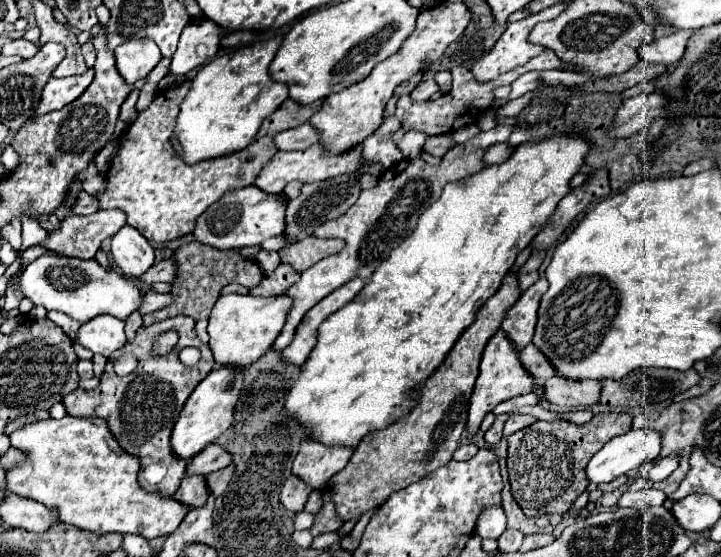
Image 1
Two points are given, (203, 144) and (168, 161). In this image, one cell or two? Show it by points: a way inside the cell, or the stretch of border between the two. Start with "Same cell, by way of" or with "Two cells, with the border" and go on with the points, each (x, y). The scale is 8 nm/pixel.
Two cells, with the border (179, 112), (171, 143), (176, 156), (181, 157), (184, 162), (194, 165), (204, 160), (221, 158), (222, 156), (243, 150)

